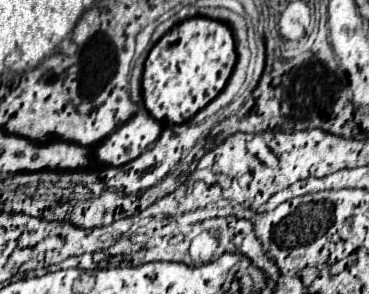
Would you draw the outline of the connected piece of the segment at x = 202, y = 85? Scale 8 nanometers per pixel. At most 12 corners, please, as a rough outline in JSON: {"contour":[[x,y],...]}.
{"contour":[[179,22],[151,48],[141,96],[183,124],[225,88],[227,24]]}

